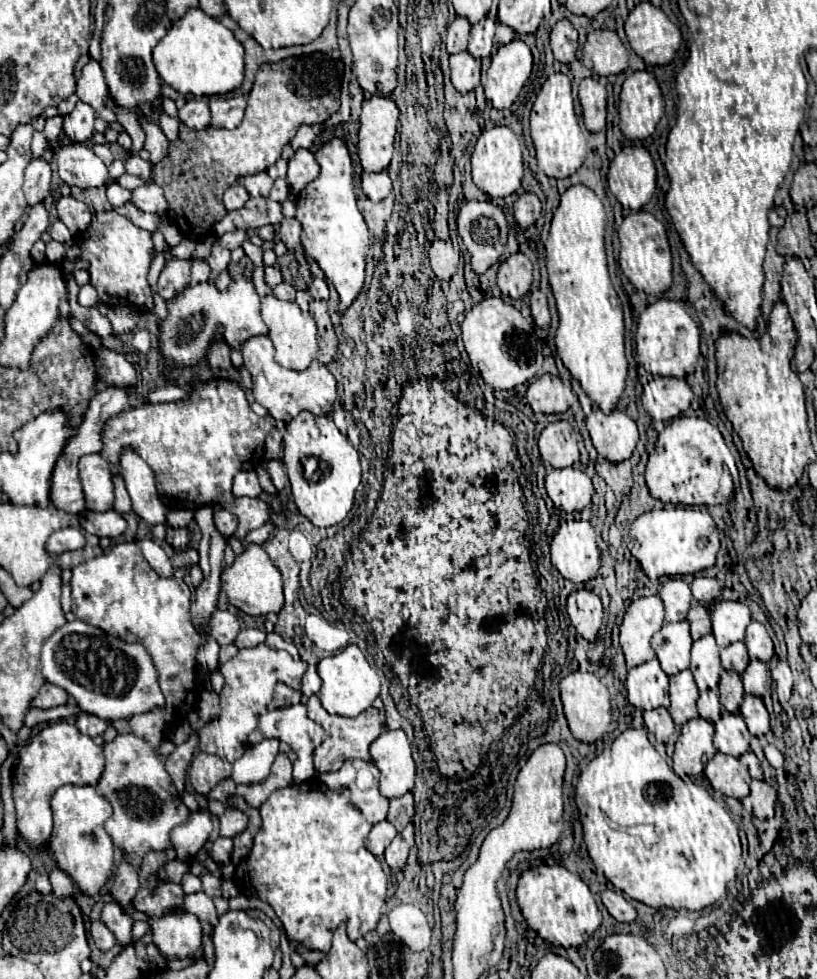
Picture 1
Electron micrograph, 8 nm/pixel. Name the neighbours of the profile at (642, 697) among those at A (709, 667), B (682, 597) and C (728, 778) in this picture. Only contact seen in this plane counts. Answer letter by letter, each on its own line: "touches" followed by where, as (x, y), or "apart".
A: apart
B: apart
C: apart

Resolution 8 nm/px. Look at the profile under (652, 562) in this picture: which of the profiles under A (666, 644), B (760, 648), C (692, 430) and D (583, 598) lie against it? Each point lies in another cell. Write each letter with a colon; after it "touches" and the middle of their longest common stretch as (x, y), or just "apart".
A: apart
B: apart
C: touches (685, 505)
D: apart

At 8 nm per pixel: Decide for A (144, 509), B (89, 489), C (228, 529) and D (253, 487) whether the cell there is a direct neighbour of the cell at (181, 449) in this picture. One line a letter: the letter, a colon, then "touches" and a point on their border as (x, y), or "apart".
A: touches (146, 464)
B: touches (108, 463)
C: touches (233, 513)
D: touches (232, 483)

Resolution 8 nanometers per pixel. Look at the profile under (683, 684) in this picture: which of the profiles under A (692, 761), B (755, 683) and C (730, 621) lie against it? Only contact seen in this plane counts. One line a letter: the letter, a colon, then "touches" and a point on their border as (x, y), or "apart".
A: touches (688, 720)
B: apart
C: apart

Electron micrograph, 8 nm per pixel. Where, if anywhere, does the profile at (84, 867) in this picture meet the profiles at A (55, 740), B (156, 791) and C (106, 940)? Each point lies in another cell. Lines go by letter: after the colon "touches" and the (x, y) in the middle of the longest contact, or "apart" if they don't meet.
A: touches (50, 807)
B: touches (110, 815)
C: apart

